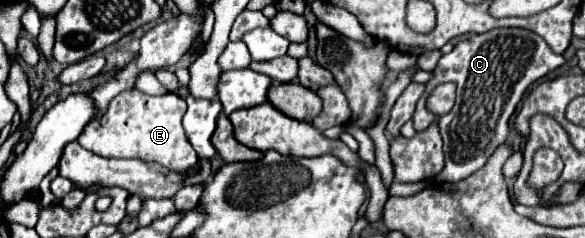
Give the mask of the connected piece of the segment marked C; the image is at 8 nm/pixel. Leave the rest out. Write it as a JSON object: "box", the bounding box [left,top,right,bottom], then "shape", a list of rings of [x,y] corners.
{"box":[413,29,563,183],"shape":[[[491,29],[459,41],[451,53],[443,55],[437,69],[433,69],[433,77],[425,83],[425,91],[419,97],[413,115],[415,131],[427,129],[435,121],[435,115],[425,109],[429,91],[437,83],[445,81],[457,85],[457,103],[441,121],[441,135],[445,143],[453,145],[453,163],[445,163],[443,171],[433,177],[433,183],[457,183],[481,169],[487,157],[509,137],[511,117],[531,83],[539,81],[563,63],[563,55],[553,53],[537,33],[527,29]]]}

